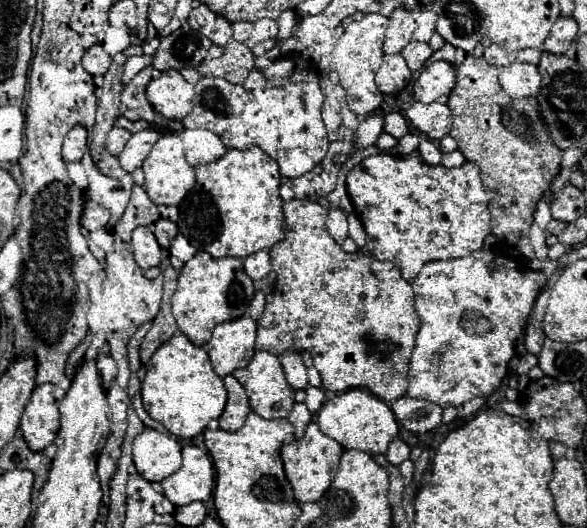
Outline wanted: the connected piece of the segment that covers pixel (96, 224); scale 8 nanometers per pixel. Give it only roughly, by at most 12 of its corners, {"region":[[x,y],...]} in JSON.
{"region":[[88,202],[82,214],[82,226],[104,230],[110,220],[110,212]]}

